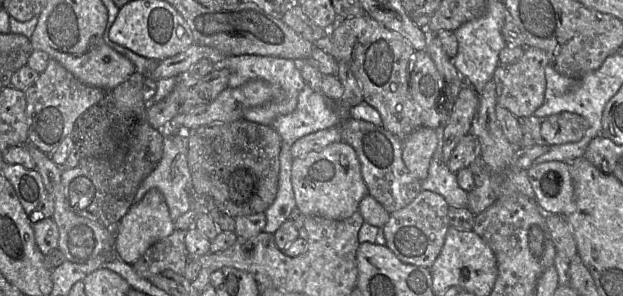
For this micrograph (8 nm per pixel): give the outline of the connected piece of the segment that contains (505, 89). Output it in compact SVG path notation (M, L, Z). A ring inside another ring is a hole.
M536 47L525 48L524 55L515 63L509 65L499 64L493 75L496 84L497 104L509 110L519 119L533 115L545 99L545 69L548 64L547 54Z

